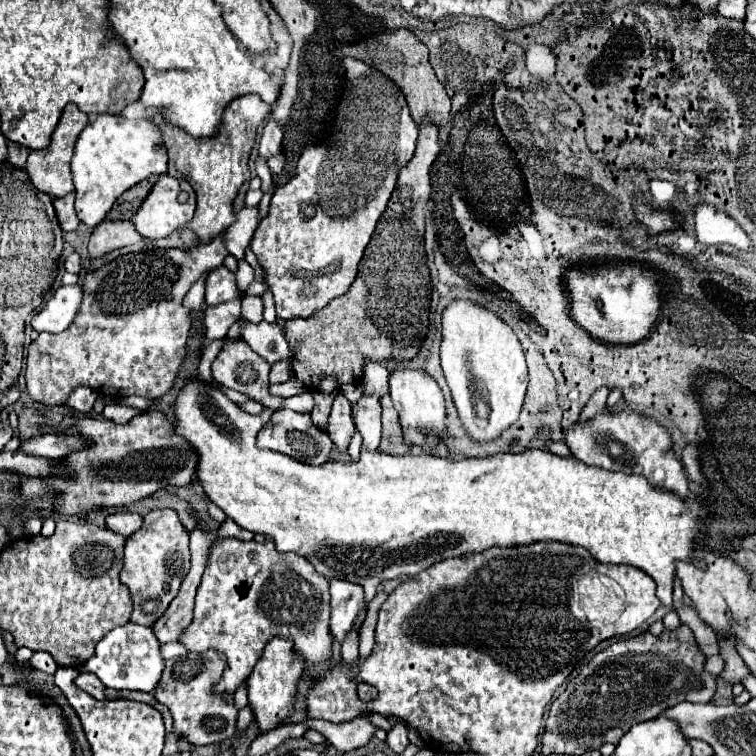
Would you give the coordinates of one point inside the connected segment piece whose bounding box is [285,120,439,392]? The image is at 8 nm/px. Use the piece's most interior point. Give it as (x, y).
(384, 317)

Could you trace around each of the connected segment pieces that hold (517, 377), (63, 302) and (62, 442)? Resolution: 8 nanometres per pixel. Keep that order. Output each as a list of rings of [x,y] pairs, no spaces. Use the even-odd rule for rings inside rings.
[[[455,300],[445,308],[441,366],[469,440],[497,440],[517,422],[527,392],[525,356],[515,332],[491,310],[471,300]]]
[[[59,286],[43,310],[31,320],[33,330],[59,334],[71,326],[83,302],[81,286]]]
[[[43,434],[23,440],[19,450],[35,458],[61,458],[63,454],[67,454],[67,450],[75,450],[75,446],[83,446],[83,442],[79,442],[79,438]]]

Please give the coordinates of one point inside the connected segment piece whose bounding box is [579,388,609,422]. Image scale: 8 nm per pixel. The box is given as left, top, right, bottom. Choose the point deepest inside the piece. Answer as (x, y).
(595, 406)

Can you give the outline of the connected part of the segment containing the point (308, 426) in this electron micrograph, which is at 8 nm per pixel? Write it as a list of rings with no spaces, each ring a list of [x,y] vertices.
[[[275,410],[271,420],[261,428],[261,432],[257,436],[257,446],[287,454],[295,460],[301,460],[301,462],[313,464],[313,466],[327,462],[329,452],[333,448],[327,434],[319,434],[319,430],[315,430],[309,414],[299,414],[299,412],[293,412],[293,410]]]

